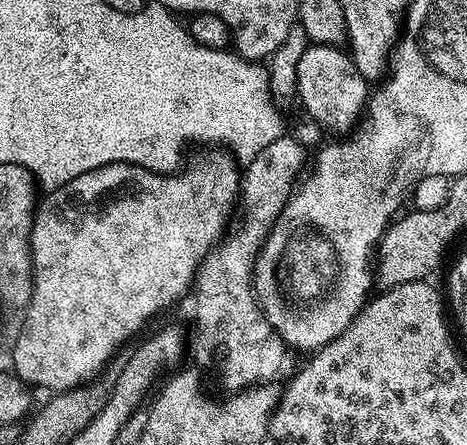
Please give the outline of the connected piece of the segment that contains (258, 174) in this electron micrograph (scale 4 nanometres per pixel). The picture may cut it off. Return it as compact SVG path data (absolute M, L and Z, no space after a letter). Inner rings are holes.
M283 136L275 140L275 144L267 144L267 148L263 148L263 152L255 155L252 162L244 167L245 180L241 184L241 202L245 205L245 215L242 216L241 223L237 227L234 225L222 237L216 249L201 263L201 269L195 279L195 330L213 330L213 334L221 334L221 338L233 338L233 322L237 322L237 326L245 322L245 334L237 330L237 338L245 338L241 346L245 346L245 358L249 358L249 362L253 362L253 350L249 350L249 346L257 346L257 342L261 342L261 346L277 346L277 340L280 338L279 335L269 338L269 331L273 327L264 318L257 296L253 292L253 269L261 252L261 245L283 214L307 166L304 148L289 137Z

